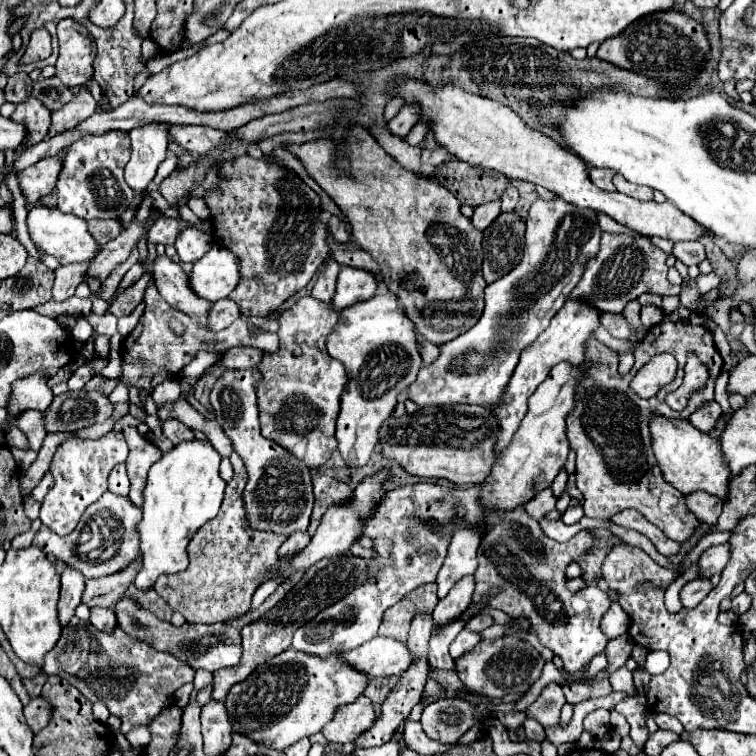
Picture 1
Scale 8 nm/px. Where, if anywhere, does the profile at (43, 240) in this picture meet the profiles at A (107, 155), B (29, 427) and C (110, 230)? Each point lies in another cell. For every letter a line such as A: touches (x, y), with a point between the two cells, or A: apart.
A: touches (71, 214)
B: apart
C: touches (92, 235)

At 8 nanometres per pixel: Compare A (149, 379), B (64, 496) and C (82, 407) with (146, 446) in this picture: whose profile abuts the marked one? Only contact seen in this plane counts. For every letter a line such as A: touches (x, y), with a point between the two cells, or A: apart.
A: apart
B: touches (127, 446)
C: apart

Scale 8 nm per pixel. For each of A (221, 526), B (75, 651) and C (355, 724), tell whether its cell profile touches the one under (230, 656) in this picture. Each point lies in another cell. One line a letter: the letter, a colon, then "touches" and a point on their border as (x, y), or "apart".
A: touches (206, 623)
B: touches (155, 647)
C: apart

